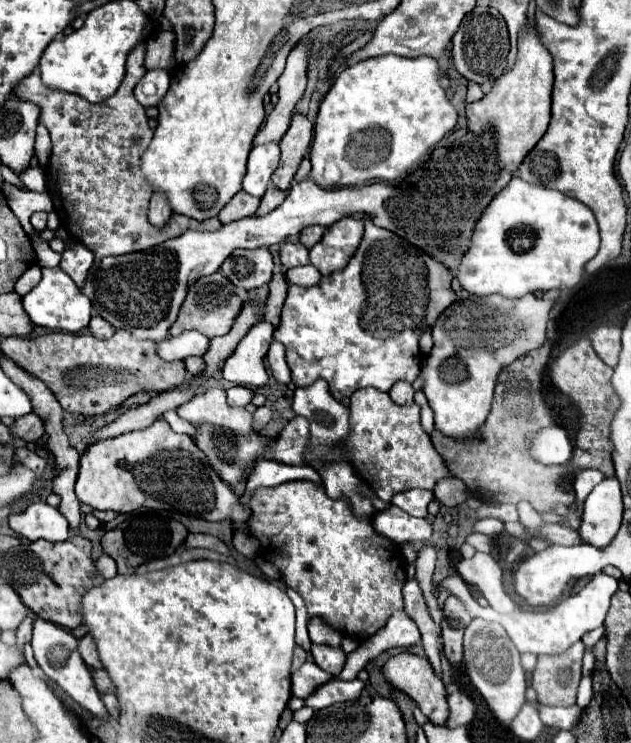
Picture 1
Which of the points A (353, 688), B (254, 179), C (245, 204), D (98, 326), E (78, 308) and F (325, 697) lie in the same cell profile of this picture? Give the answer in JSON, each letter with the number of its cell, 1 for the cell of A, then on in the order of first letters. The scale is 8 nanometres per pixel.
{"A":1,"B":2,"C":3,"D":4,"E":5,"F":1}

